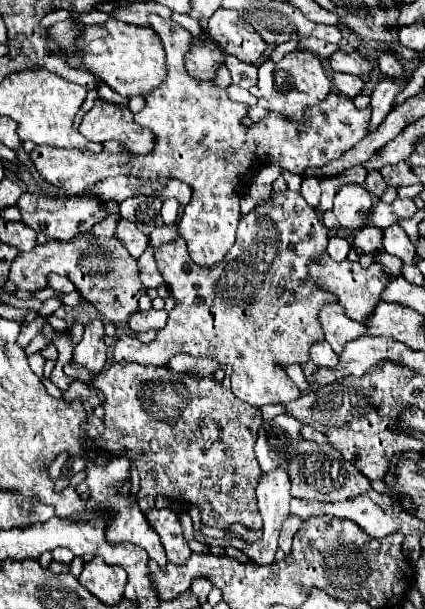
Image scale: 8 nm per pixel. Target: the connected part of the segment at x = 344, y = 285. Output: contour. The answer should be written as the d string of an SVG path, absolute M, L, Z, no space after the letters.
M322 253L322 257L308 267L308 273L318 287L338 297L338 303L350 319L360 323L370 313L370 307L376 307L376 303L380 303L380 293L386 289L386 281L390 279L390 275L386 275L382 271L382 265L378 263L372 263L368 269L364 269L360 263L352 263L348 259L344 259L342 263L334 263L326 253Z

